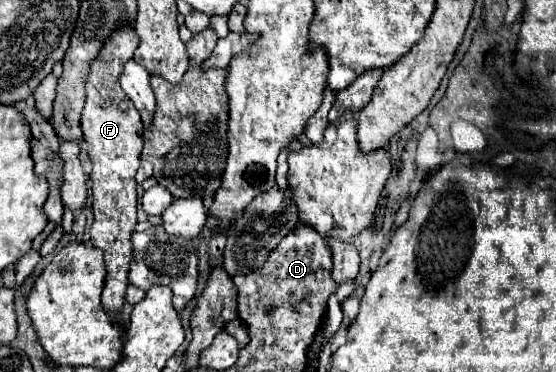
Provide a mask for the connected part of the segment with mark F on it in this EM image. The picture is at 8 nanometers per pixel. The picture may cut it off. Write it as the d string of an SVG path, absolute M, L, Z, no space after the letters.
M123 22L113 34L107 38L99 54L91 60L91 70L85 80L85 106L81 112L81 130L83 140L87 144L87 154L93 162L91 170L91 192L93 192L93 226L91 226L91 242L95 248L105 252L107 278L103 288L103 308L113 316L113 320L123 322L121 308L125 304L125 288L129 286L129 262L131 262L131 234L137 224L137 184L135 172L139 168L139 156L143 148L141 138L141 118L131 100L119 86L119 74L127 60L133 58L133 52L139 44L139 36L133 26Z

